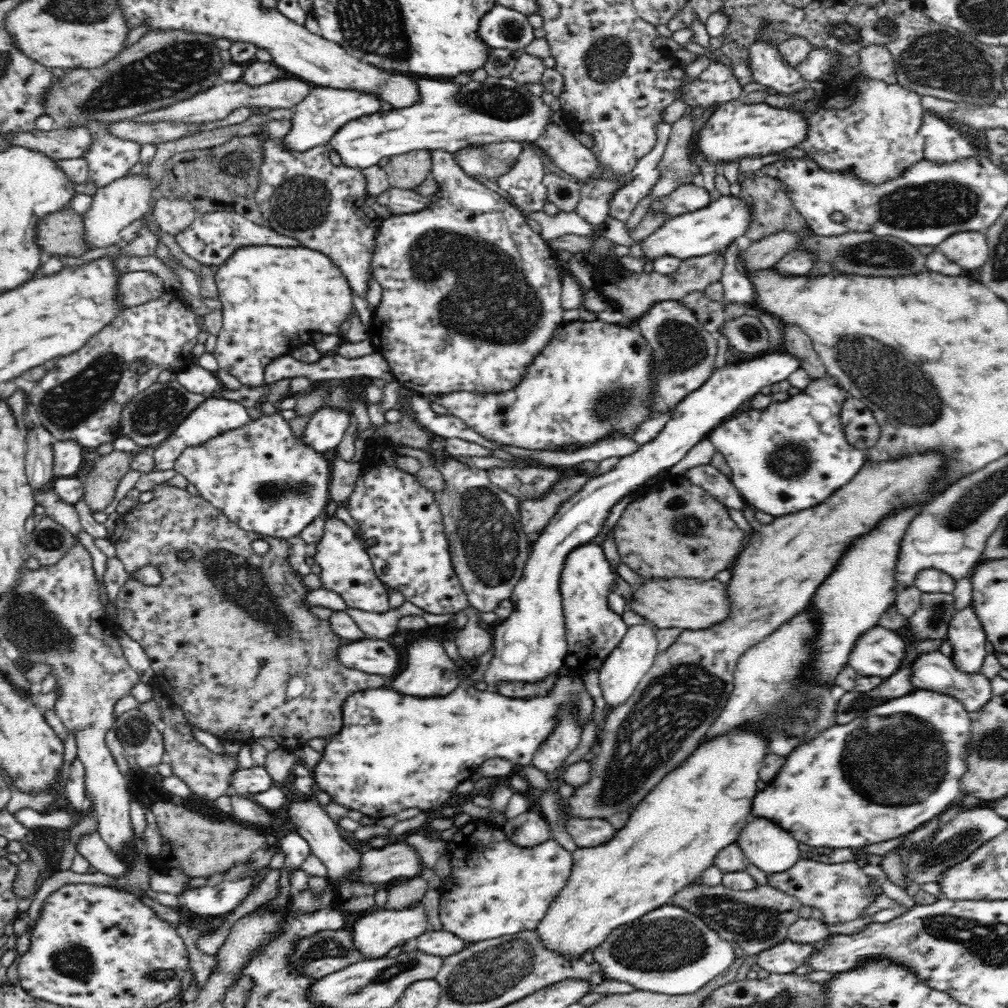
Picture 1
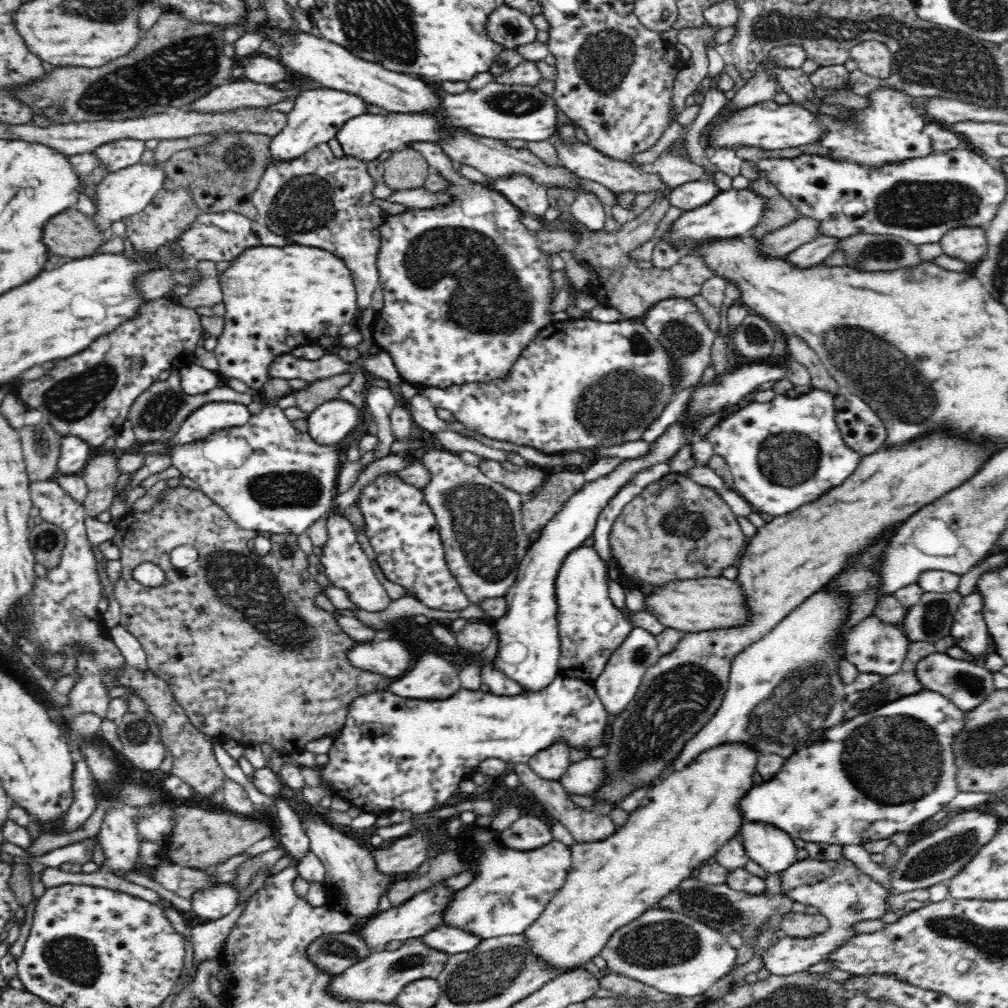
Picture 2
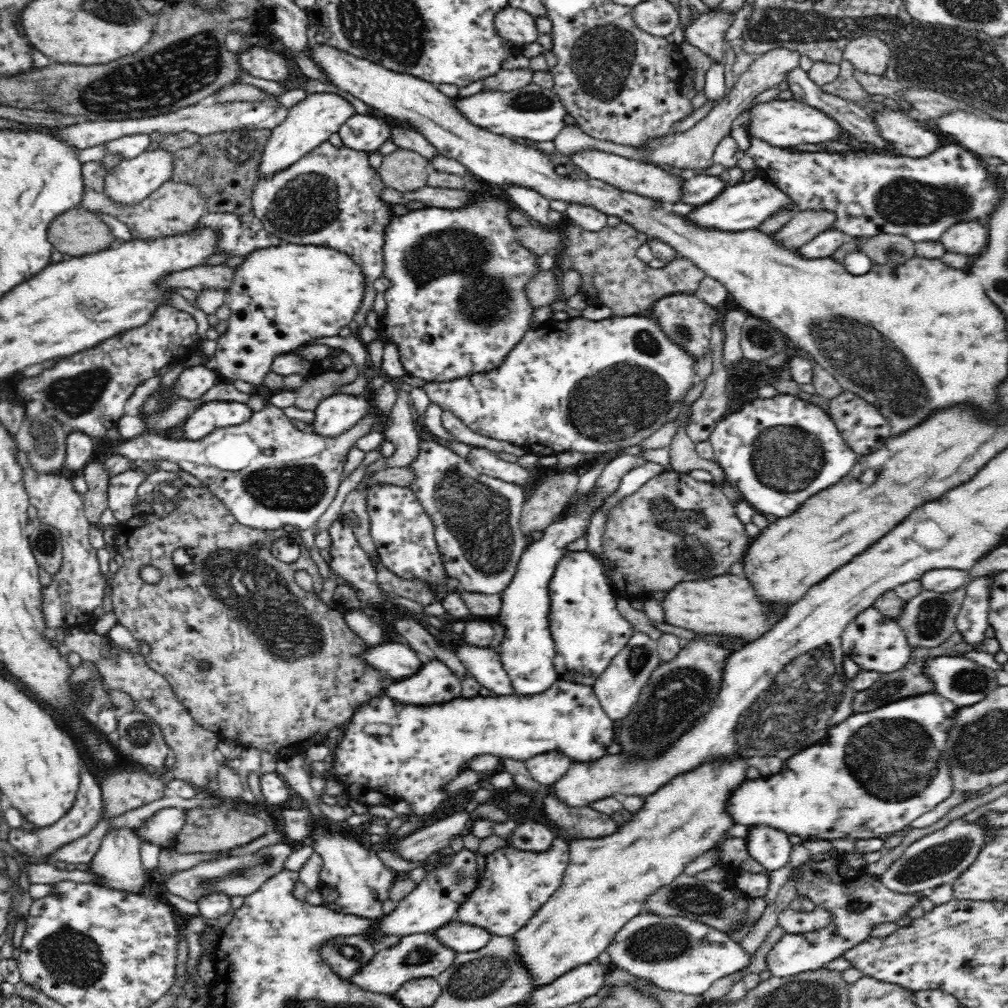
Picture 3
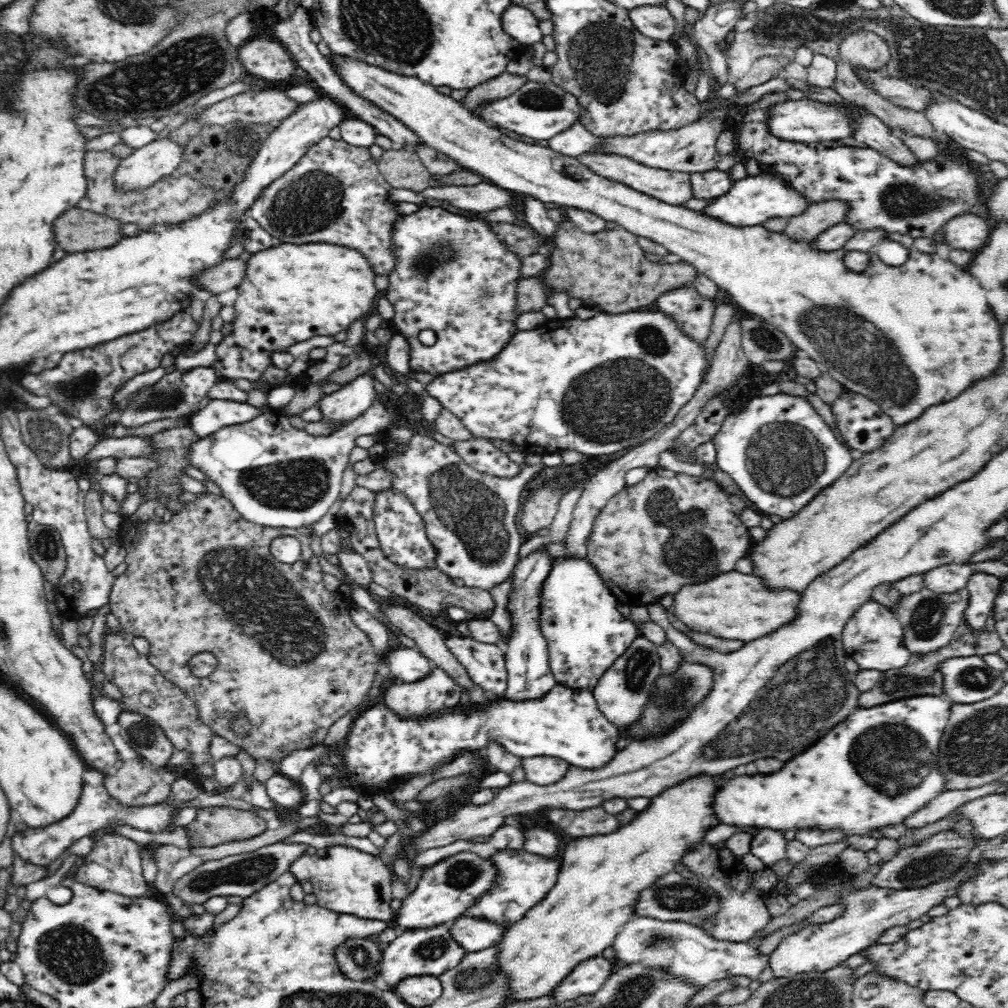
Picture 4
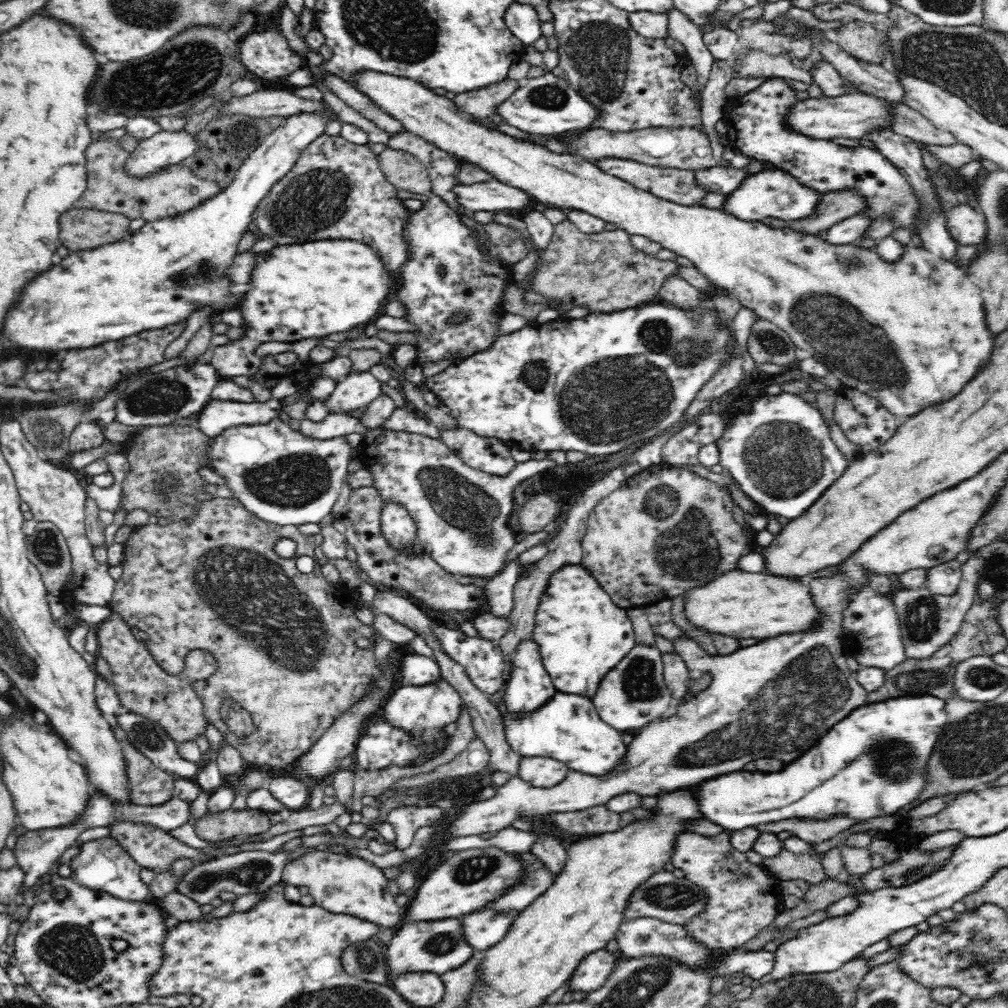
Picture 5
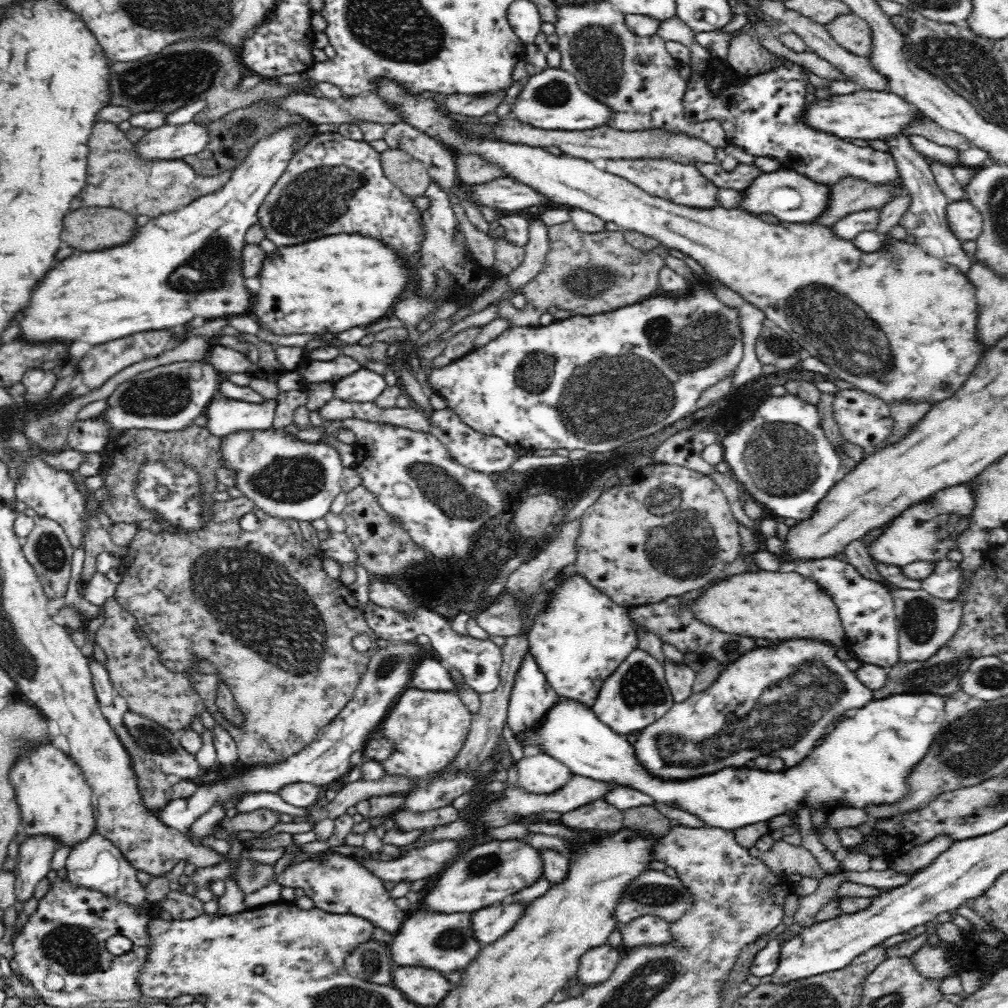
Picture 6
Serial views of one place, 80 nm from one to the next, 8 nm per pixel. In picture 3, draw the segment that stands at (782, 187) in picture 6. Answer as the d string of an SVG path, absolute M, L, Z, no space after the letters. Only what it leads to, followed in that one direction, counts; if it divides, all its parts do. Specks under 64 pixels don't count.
M758 175L751 182L726 187L711 202L694 208L685 216L686 221L700 229L718 230L723 233L740 232L743 230L758 229L766 219L772 217L781 209L791 209L793 203L788 195L782 193L776 185L768 181L763 175Z

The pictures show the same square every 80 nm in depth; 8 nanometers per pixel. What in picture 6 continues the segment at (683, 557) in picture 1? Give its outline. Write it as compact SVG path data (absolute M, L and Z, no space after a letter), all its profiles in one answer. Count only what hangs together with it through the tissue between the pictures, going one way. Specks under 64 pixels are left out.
M651 462L649 465L637 467L627 477L621 478L616 486L602 492L595 502L585 510L581 516L581 529L576 541L577 557L573 568L575 572L586 578L590 584L593 584L620 606L631 609L642 605L656 604L668 597L680 596L680 594L686 594L691 590L706 587L714 579L718 579L723 570L726 570L726 566L732 564L740 556L742 546L740 545L741 538L738 528L740 526L738 526L738 521L732 514L726 496L720 490L718 484L712 481L708 475L674 464Z

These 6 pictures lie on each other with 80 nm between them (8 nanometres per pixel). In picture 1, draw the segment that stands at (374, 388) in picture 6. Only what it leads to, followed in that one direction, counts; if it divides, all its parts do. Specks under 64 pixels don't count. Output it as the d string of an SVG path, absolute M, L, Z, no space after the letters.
M320 407L310 418L303 432L302 441L318 453L330 455L343 439L346 428L353 421L351 416L340 409Z

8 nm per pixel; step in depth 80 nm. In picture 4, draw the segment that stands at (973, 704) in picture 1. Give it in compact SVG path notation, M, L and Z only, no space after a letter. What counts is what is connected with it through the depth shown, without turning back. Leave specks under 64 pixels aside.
M978 656L950 658L939 663L943 697L953 704L974 704L997 694L1004 686L1002 671L992 670Z

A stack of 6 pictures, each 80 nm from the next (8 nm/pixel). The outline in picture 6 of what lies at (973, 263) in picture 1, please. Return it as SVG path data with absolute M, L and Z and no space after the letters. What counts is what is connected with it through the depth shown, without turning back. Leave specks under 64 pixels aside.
M966 199L950 201L947 207L947 221L950 230L960 242L976 240L982 234L982 213Z

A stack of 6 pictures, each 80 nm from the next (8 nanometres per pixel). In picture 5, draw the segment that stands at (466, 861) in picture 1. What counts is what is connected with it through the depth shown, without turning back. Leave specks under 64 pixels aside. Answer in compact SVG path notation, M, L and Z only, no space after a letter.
M526 851L524 853L514 853L522 854L522 860L516 860L518 863L524 862L526 868L524 874L518 878L518 882L514 882L505 894L498 899L490 902L488 905L484 906L484 909L490 909L490 911L498 911L498 913L512 913L514 916L518 916L525 908L528 908L532 902L535 902L539 897L542 897L542 894L545 894L546 890L549 889L549 886L553 884L555 876L552 876L550 870L546 870L546 866L542 860L538 860L534 853L531 851Z

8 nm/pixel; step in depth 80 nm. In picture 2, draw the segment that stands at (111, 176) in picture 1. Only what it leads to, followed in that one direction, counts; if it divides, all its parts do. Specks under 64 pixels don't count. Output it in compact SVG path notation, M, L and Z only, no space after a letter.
M121 139L101 144L92 153L98 158L100 165L106 167L110 176L138 164L144 151L145 142L142 140Z

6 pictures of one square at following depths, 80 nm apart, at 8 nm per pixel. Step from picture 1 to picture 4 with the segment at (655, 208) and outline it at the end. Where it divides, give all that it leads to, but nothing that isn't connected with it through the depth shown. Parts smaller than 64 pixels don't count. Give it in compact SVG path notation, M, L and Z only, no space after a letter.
M710 170L709 172L694 172L691 174L692 197L694 199L719 198L732 188L733 182L728 178L726 172Z

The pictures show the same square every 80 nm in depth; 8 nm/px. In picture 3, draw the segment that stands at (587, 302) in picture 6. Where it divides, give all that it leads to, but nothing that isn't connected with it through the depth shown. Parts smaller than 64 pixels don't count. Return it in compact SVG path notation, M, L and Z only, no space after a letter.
M622 221L618 226L606 226L598 232L584 230L581 226L568 226L564 230L565 241L558 258L556 271L562 277L568 268L576 268L582 275L580 291L592 303L608 306L613 316L647 314L654 303L673 294L695 294L706 273L689 258L680 257L674 266L662 269L648 267L636 257L636 250L650 236Z

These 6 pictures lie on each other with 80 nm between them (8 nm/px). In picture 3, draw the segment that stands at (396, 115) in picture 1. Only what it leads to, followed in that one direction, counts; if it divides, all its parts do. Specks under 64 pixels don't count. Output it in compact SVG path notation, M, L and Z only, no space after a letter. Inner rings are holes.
M534 82L510 92L484 88L468 97L458 95L452 98L452 103L466 117L466 121L511 140L528 140L534 143L554 141L565 126L566 109L560 97L554 93L553 89L542 88ZM356 113L345 123L342 123L337 133L347 148L366 154L374 154L387 141L394 142L393 130L398 127L417 131L405 120L382 116L374 118L370 114L362 115Z

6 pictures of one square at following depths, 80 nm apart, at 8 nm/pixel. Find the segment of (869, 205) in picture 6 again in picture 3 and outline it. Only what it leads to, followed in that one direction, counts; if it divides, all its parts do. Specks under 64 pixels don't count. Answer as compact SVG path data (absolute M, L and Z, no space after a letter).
M796 212L778 232L772 233L772 238L780 247L796 250L818 233L830 229L834 220L836 217L830 212Z

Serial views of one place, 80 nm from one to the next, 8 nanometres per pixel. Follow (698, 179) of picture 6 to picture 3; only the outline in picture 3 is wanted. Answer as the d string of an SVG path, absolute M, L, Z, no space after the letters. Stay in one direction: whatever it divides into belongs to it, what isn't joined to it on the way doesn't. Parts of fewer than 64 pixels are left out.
M592 149L566 156L569 156L570 161L593 180L600 180L624 192L639 194L654 201L662 201L666 203L666 206L679 202L682 184L685 180L673 178L670 174L655 168L653 164L641 164L636 160L629 160L616 154Z

